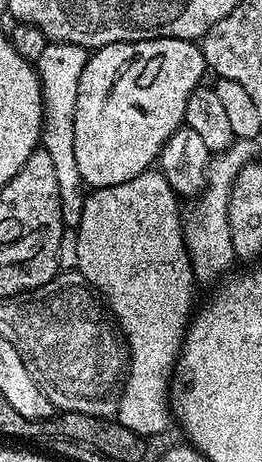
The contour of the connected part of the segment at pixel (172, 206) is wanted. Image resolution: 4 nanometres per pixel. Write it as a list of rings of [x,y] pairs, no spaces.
[[[147,171],[136,175],[136,179],[128,179],[128,183],[116,183],[112,187],[87,192],[76,230],[78,242],[74,245],[74,253],[78,256],[77,272],[84,274],[86,282],[108,302],[109,312],[116,318],[128,346],[128,372],[118,398],[117,424],[147,439],[153,438],[153,433],[164,432],[170,421],[172,425],[172,405],[168,394],[178,355],[182,351],[182,341],[186,338],[195,308],[194,266],[184,243],[183,210],[180,205],[178,209],[178,202],[179,195],[159,171]]]

